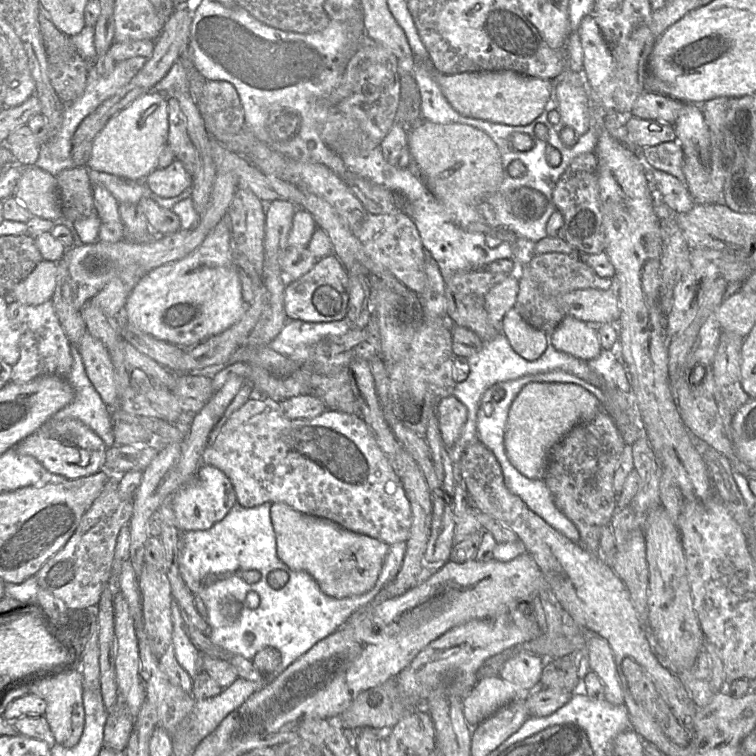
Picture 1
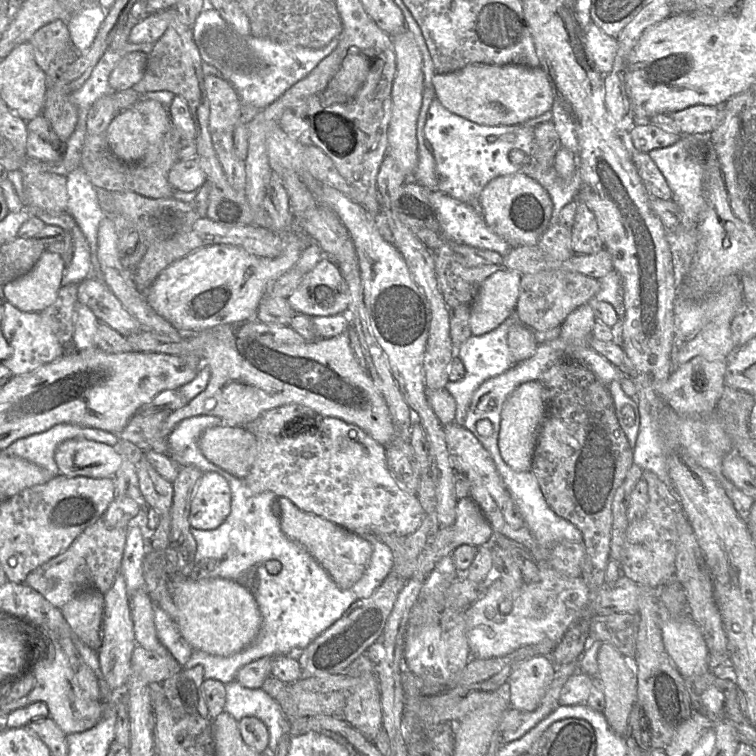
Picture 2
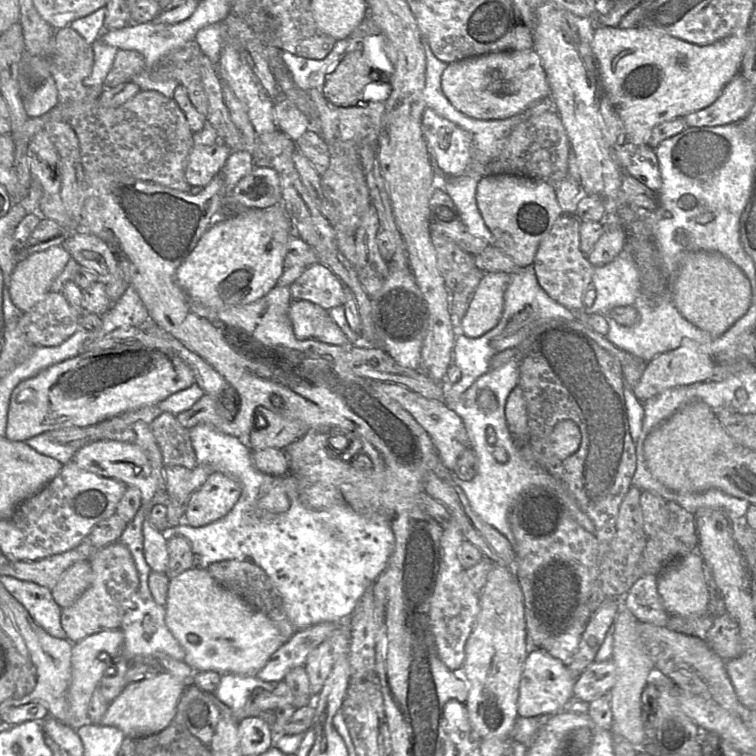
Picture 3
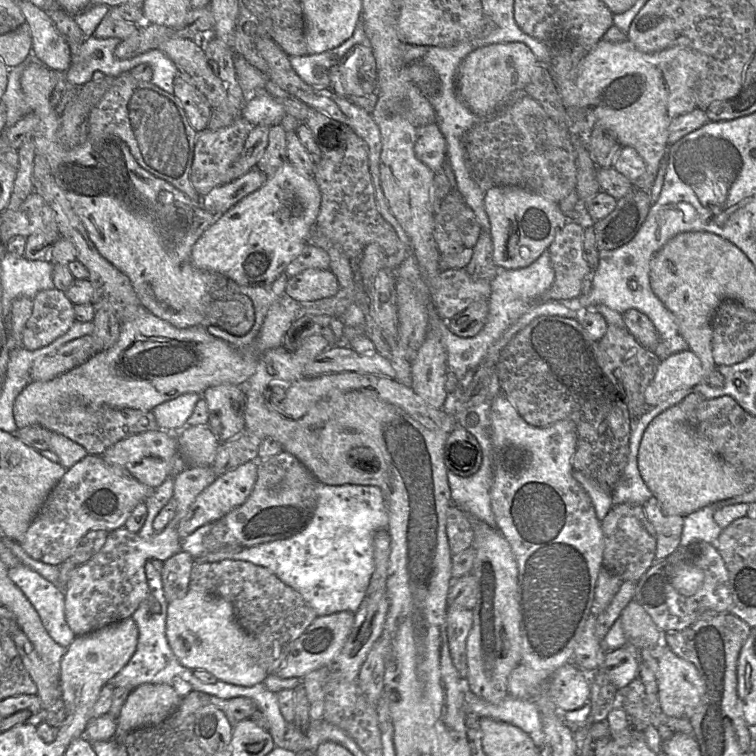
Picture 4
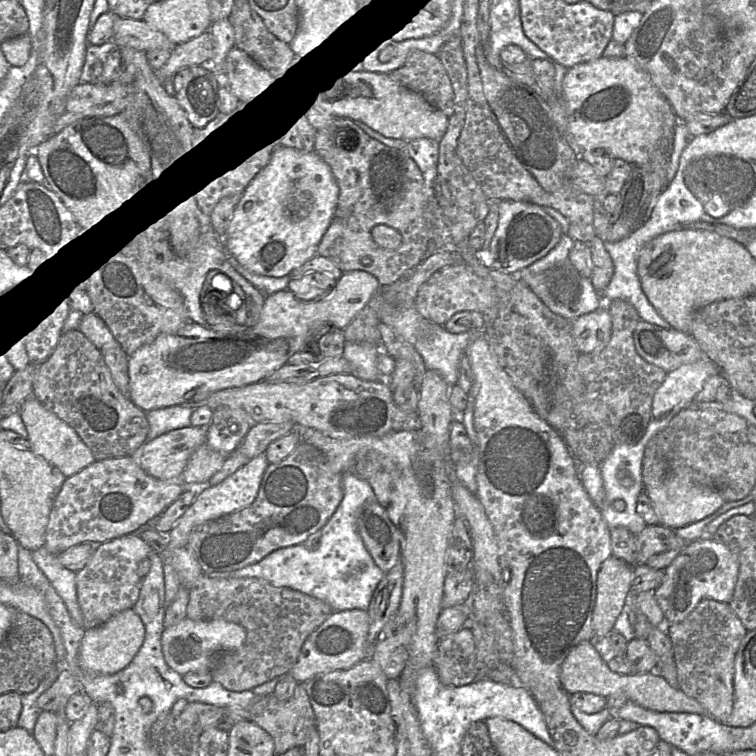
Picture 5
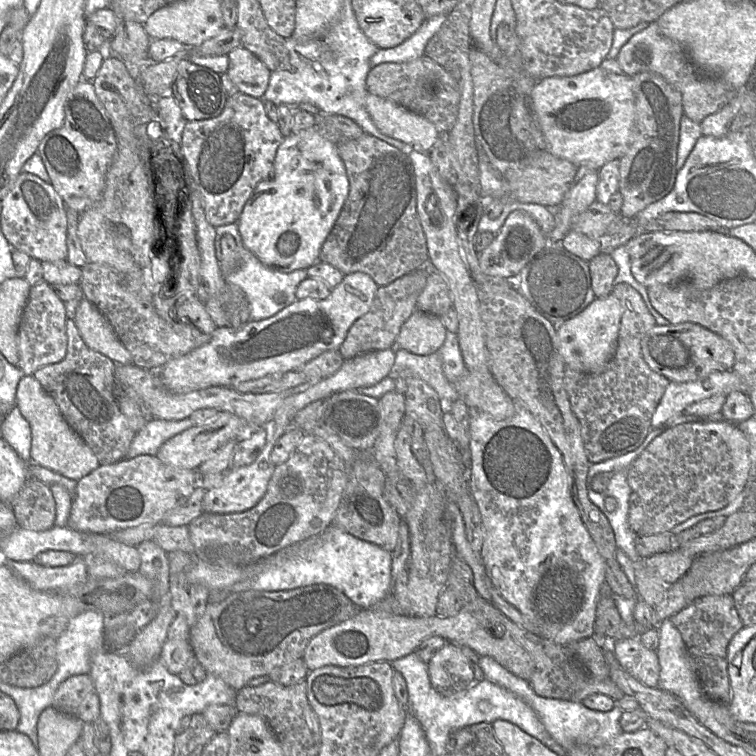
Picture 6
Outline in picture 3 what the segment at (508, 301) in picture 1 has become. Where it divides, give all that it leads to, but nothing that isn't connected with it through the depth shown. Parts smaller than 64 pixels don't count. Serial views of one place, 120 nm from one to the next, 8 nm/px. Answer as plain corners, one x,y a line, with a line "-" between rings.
505,272
485,273
482,277
472,301
461,321
456,324
458,333
470,338
477,338
493,329
499,322
504,305
504,293
510,280

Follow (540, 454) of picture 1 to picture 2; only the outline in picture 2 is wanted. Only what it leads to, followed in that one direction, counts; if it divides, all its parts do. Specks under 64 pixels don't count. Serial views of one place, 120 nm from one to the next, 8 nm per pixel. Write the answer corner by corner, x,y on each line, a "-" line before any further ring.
540,380
519,385
507,398
501,412
498,445
505,462
516,471
531,471
536,440
548,409
549,391

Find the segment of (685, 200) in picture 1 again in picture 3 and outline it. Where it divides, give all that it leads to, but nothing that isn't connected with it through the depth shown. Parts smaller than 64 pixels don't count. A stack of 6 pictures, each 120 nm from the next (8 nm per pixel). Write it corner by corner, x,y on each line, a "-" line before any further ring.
626,142
615,150
615,159
624,174
634,177
653,191
660,190
662,178
659,163
651,147

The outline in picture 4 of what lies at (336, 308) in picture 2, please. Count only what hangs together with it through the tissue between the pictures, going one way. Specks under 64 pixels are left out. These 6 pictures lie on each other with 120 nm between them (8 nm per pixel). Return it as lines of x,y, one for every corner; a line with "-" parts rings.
310,268
290,277
286,294
300,302
321,300
336,295
340,286
329,269

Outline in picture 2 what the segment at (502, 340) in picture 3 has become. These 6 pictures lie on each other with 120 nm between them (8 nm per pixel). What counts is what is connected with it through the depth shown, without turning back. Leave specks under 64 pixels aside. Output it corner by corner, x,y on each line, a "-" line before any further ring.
515,311
498,327
480,336
470,336
462,345
455,348
465,366
465,375
461,380
448,381
445,388
456,401
455,423
464,426
467,410
475,390
487,379
499,375
511,368
515,361
508,347
508,331
511,326
521,323

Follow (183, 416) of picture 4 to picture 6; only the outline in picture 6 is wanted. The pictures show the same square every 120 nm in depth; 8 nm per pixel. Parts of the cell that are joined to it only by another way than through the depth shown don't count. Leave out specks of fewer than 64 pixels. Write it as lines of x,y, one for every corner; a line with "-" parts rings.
151,417
145,426
136,433
125,458
134,458
139,455
156,456
164,442
192,425
189,417
172,421

